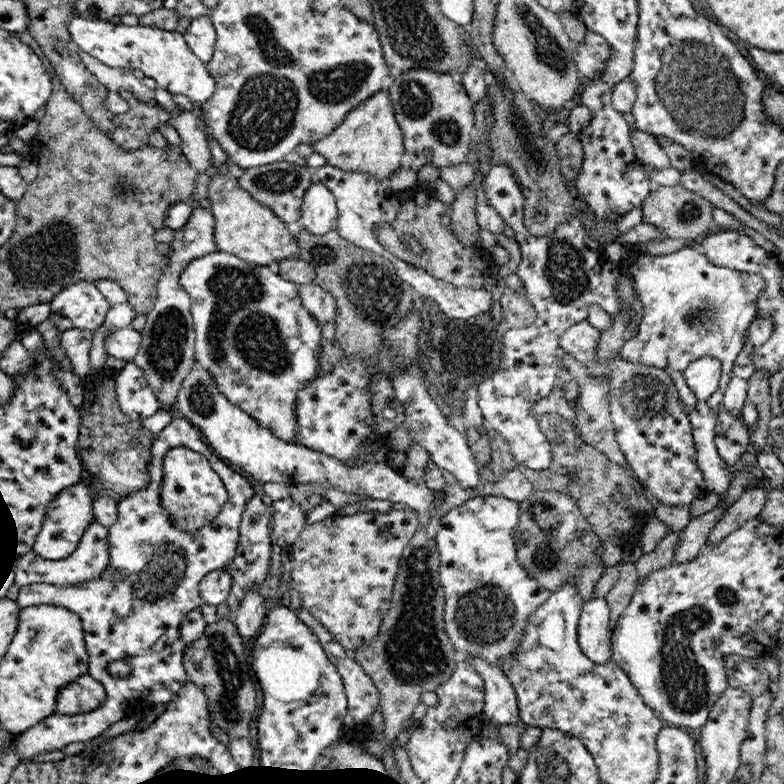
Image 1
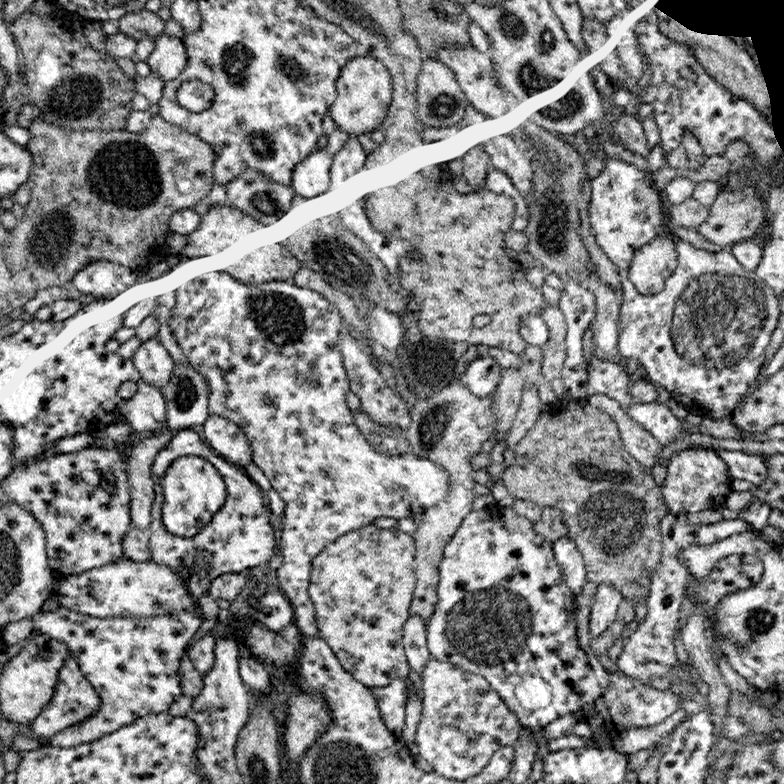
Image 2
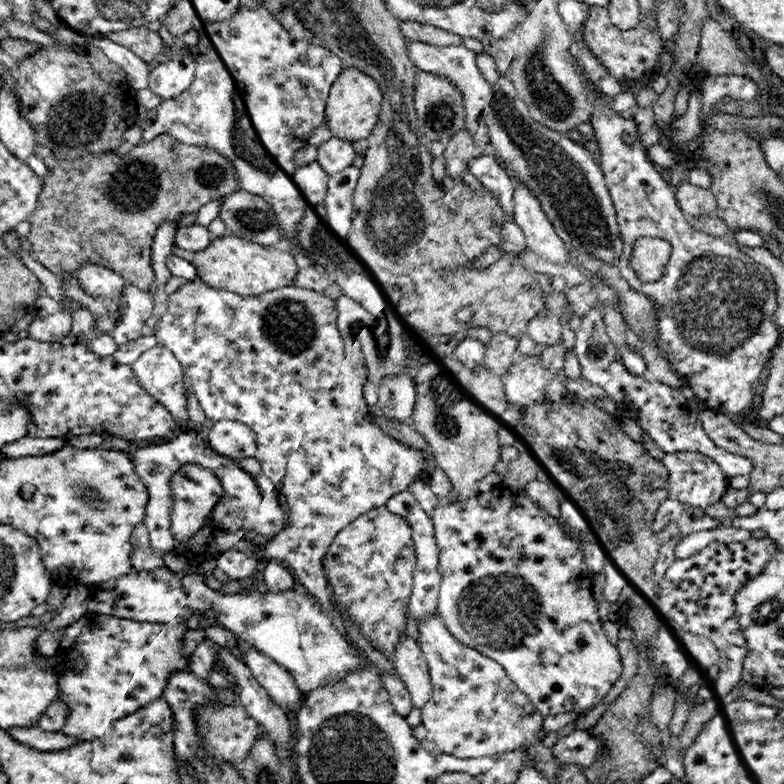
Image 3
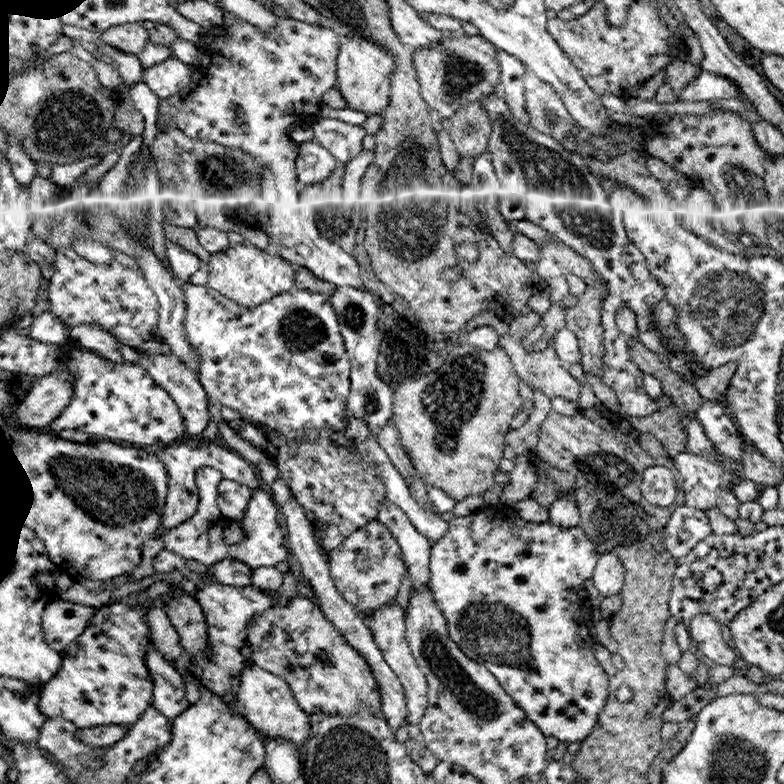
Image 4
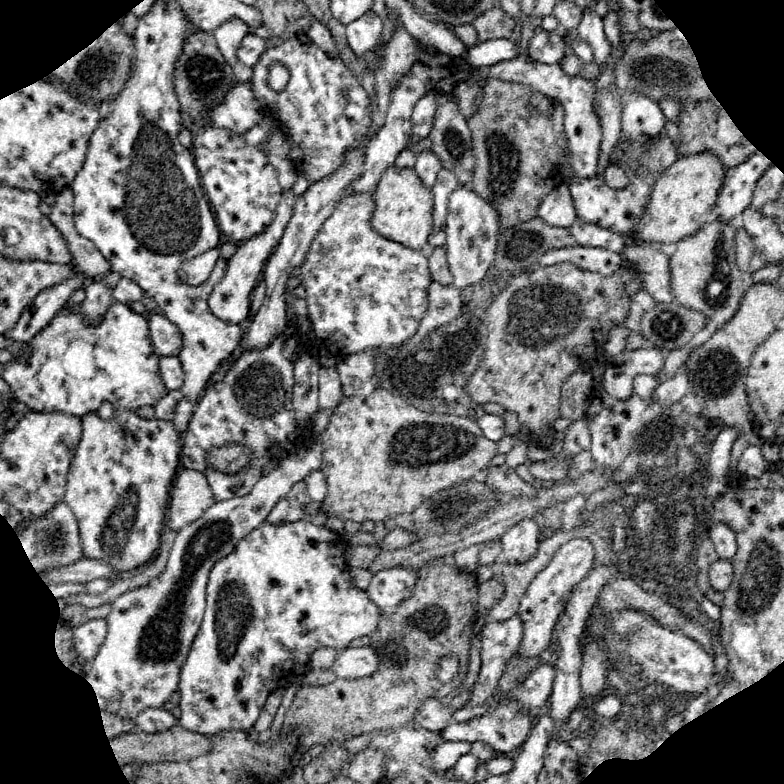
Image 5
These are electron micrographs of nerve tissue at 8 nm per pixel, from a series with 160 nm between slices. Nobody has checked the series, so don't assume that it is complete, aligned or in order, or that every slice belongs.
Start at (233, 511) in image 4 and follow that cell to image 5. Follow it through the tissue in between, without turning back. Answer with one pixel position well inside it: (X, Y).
(229, 302)

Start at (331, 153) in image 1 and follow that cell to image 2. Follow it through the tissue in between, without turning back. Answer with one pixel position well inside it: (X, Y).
(364, 90)

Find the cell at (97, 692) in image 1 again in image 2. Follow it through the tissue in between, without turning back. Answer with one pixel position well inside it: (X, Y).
(76, 699)

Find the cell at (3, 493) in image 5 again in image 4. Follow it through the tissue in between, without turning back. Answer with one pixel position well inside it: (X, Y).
(269, 706)

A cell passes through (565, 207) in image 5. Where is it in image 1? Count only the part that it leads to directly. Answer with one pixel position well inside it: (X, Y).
(319, 209)

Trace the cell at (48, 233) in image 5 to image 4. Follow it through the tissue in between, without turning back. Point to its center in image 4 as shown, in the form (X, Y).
(64, 621)

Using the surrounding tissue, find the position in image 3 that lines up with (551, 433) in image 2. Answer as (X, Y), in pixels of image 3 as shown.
(541, 423)

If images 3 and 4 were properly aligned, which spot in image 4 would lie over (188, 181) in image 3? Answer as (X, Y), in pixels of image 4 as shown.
(182, 176)

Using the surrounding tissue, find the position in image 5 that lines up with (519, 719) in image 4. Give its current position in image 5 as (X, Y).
(175, 665)

